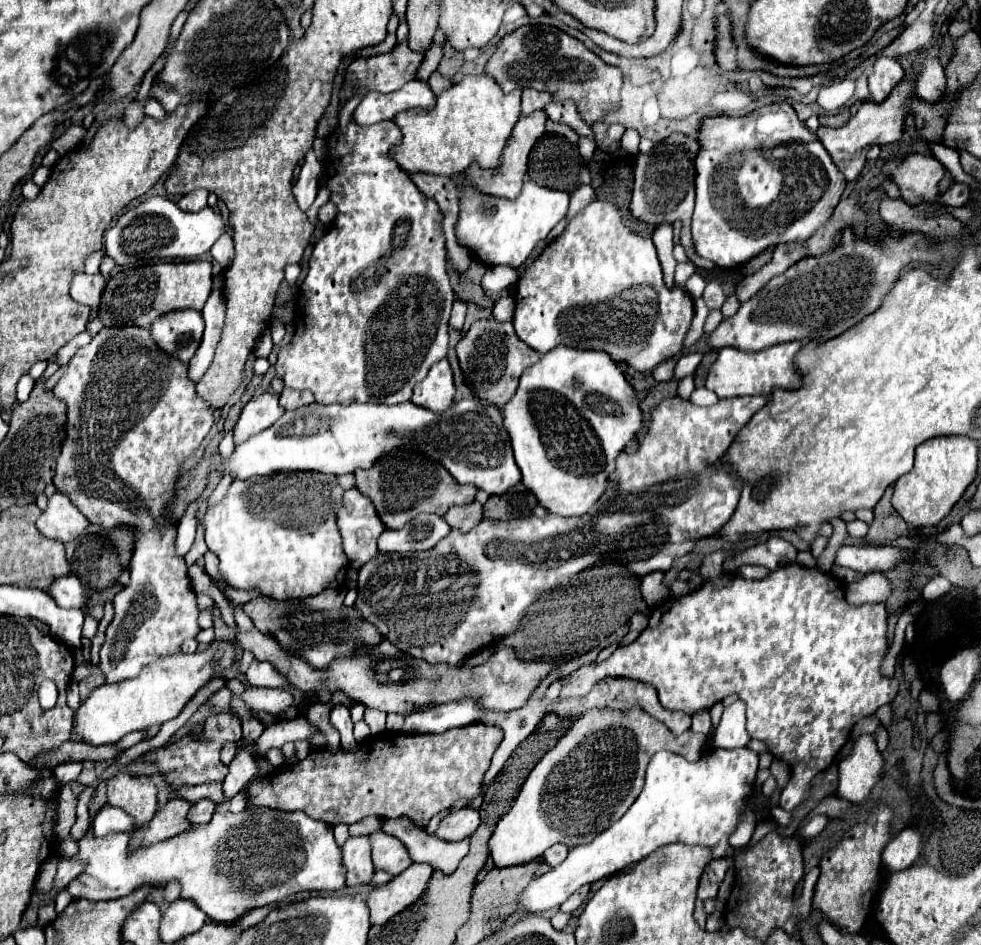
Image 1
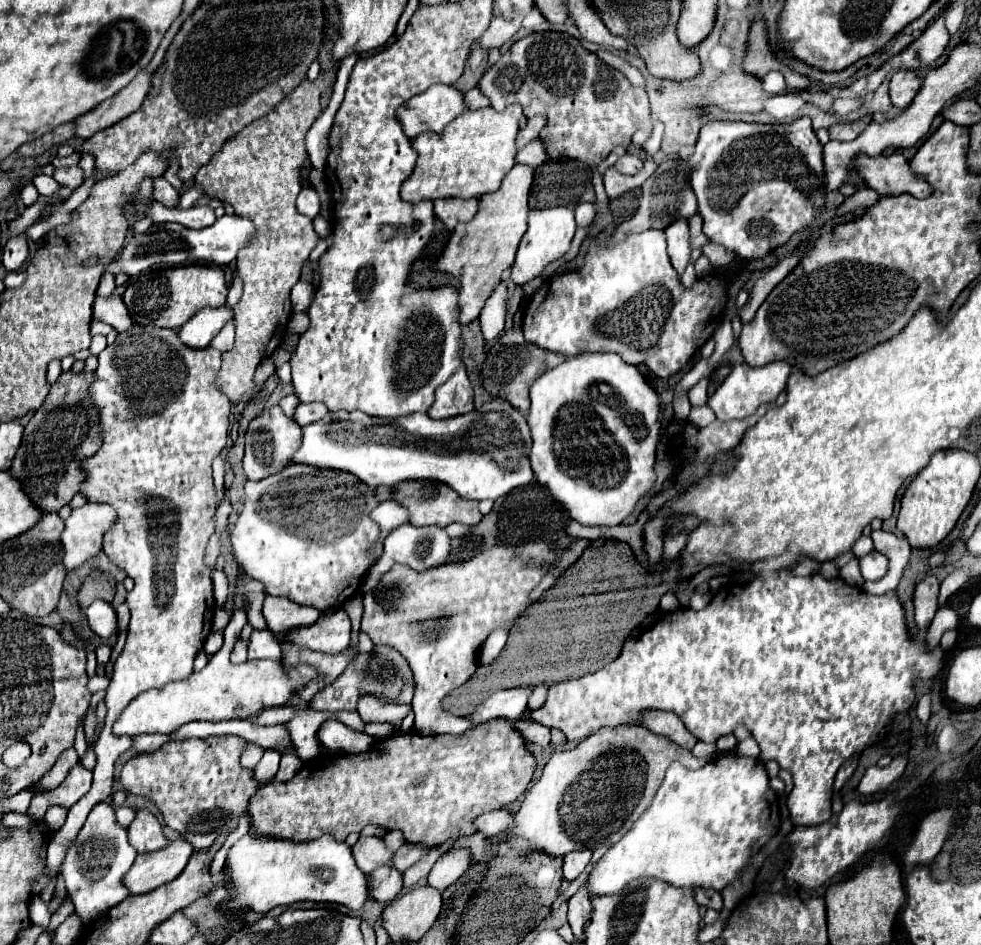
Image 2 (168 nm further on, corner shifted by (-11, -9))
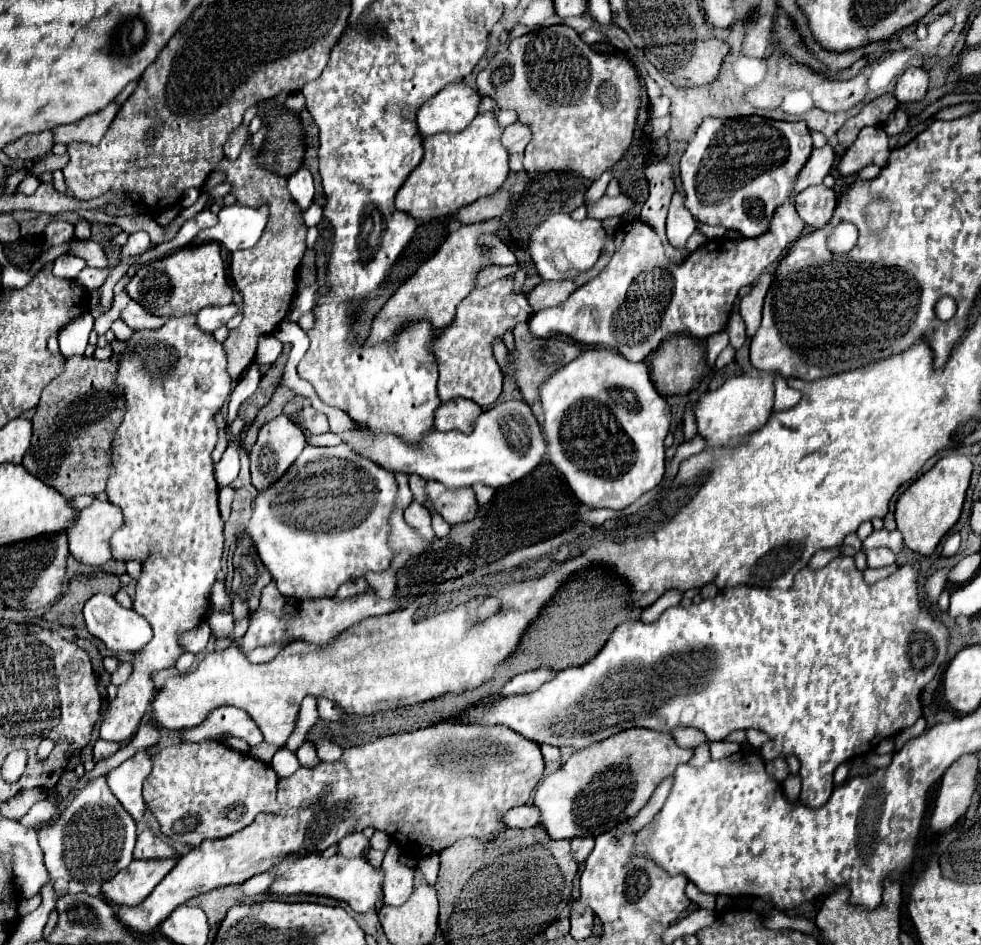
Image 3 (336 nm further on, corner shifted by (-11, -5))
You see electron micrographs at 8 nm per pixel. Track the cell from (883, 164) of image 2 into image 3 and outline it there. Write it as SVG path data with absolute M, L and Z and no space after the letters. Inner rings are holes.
M866 127L860 131L854 145L844 153L844 157L838 163L840 175L854 175L856 171L864 169L866 165L878 165L886 167L890 157L890 145L888 135L882 127Z

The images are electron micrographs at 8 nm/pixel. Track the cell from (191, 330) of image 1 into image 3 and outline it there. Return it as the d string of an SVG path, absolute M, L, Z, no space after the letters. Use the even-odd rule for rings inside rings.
M234 303L224 305L224 307L208 307L196 315L196 321L202 331L214 333L218 327L226 325L236 315L236 311L238 311L238 307Z

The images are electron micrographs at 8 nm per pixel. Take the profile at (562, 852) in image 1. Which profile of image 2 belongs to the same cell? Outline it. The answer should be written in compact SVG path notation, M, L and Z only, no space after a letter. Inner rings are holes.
M588 849L568 853L564 857L564 879L574 881L586 869L586 865L590 863L590 857L592 857L592 851L588 851Z

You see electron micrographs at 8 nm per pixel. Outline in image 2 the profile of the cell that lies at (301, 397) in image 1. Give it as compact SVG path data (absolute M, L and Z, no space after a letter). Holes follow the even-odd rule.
M300 403L294 419L300 427L304 427L304 425L310 425L310 423L324 419L326 413L328 413L328 407L324 403Z

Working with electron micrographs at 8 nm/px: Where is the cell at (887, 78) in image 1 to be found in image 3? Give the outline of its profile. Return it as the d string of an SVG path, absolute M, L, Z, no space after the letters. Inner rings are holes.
M908 67L896 83L896 99L900 103L912 103L912 101L922 101L928 89L928 73L920 67Z

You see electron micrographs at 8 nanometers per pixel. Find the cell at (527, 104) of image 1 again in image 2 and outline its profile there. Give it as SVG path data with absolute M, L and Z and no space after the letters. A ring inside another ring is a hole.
M542 115L530 117L530 119L528 119L526 129L520 129L520 133L518 133L518 137L516 137L516 147L518 147L518 149L522 149L522 147L524 147L524 145L528 145L530 141L538 139L538 133L540 133L540 129L542 129L542 127L544 127L544 117L542 117Z

